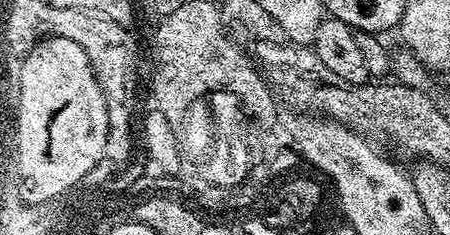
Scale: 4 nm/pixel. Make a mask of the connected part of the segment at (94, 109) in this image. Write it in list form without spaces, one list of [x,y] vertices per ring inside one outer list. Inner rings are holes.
[[[44,38],[32,47],[20,72],[20,102],[18,110],[22,137],[22,171],[33,198],[46,198],[52,203],[57,190],[69,188],[70,182],[94,160],[104,156],[108,140],[108,108],[100,92],[92,64],[80,48],[67,38]]]

